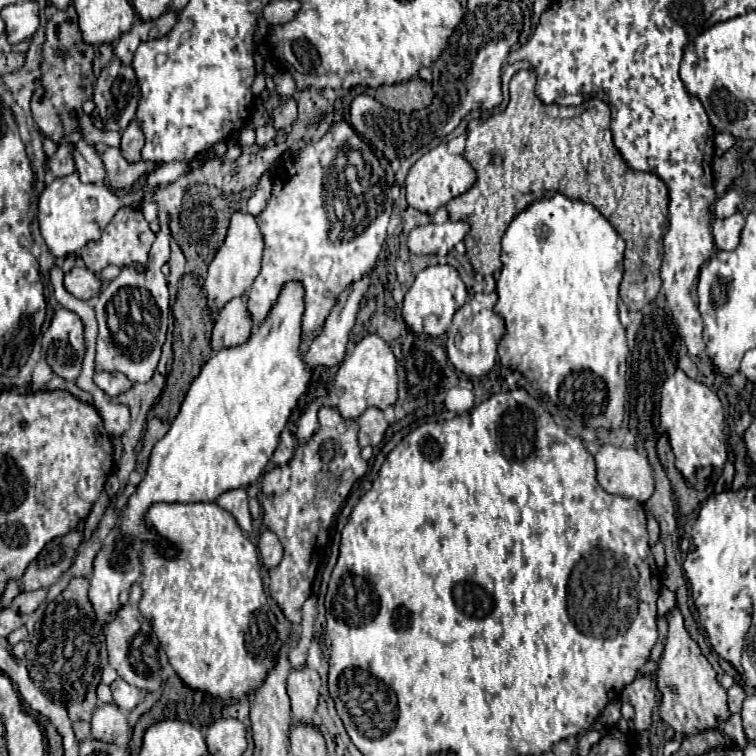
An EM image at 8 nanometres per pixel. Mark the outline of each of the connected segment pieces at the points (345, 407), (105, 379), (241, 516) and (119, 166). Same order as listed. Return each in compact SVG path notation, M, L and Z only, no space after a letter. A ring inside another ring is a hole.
M369 334L361 342L355 344L353 352L345 356L341 362L337 376L333 380L333 386L329 390L329 404L337 404L343 418L357 420L369 406L377 406L385 410L387 406L393 406L397 402L397 362L387 346L387 342L377 336Z
M95 372L93 380L109 398L119 396L119 394L127 392L133 386L133 382L127 376L119 374L119 372L113 372L113 374L111 372Z
M243 488L223 492L217 498L217 504L235 516L235 520L243 532L251 532L253 524L251 524L251 514L249 514L249 506L247 506L247 492Z
M107 148L101 158L107 168L107 184L115 190L129 190L133 182L157 168L155 162L127 162L119 148Z

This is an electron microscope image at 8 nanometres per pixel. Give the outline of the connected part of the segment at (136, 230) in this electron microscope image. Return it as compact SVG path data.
M125 206L121 208L113 220L107 224L107 228L103 230L101 234L101 240L99 242L89 242L83 250L81 250L81 258L85 262L85 266L93 272L101 272L107 264L117 264L117 266L125 266L125 264L131 264L135 262L139 268L143 268L147 264L147 254L149 254L149 248L153 244L153 238L155 234L149 230L149 224L145 222L143 214L139 208L131 208L131 206Z

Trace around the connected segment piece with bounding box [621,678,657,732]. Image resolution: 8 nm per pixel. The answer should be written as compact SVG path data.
M637 678L633 680L623 692L621 692L621 698L625 702L631 702L633 708L635 708L635 718L633 718L633 724L637 728L637 732L641 730L647 730L651 726L651 714L653 714L653 708L657 704L655 700L655 694L651 690L651 680L649 678Z

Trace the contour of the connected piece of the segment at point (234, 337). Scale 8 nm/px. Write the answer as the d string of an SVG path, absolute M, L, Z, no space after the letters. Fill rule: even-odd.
M245 296L233 298L217 314L217 320L213 326L213 336L211 336L213 350L245 342L249 338L251 330L253 330L253 318L247 310Z

